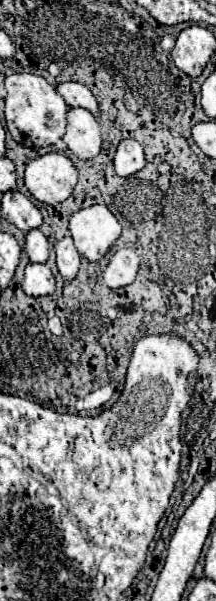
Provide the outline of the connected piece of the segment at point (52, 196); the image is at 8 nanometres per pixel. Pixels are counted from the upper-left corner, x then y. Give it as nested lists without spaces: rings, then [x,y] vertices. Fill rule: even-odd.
[[[47,152],[25,168],[27,190],[43,204],[59,204],[73,194],[79,172],[69,156]]]

